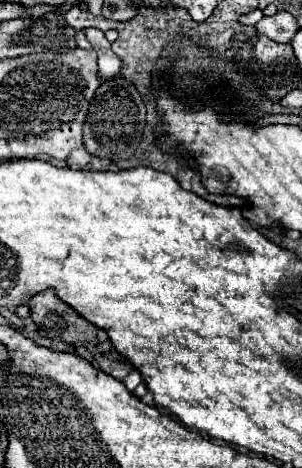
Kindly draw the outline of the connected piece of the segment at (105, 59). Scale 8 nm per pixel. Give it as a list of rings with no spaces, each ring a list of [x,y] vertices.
[[[89,28],[89,30],[85,30],[85,36],[91,42],[93,50],[97,52],[99,72],[105,78],[117,78],[117,76],[121,76],[121,60],[113,54],[111,44],[107,42],[105,34],[101,30],[97,30],[97,28]]]

